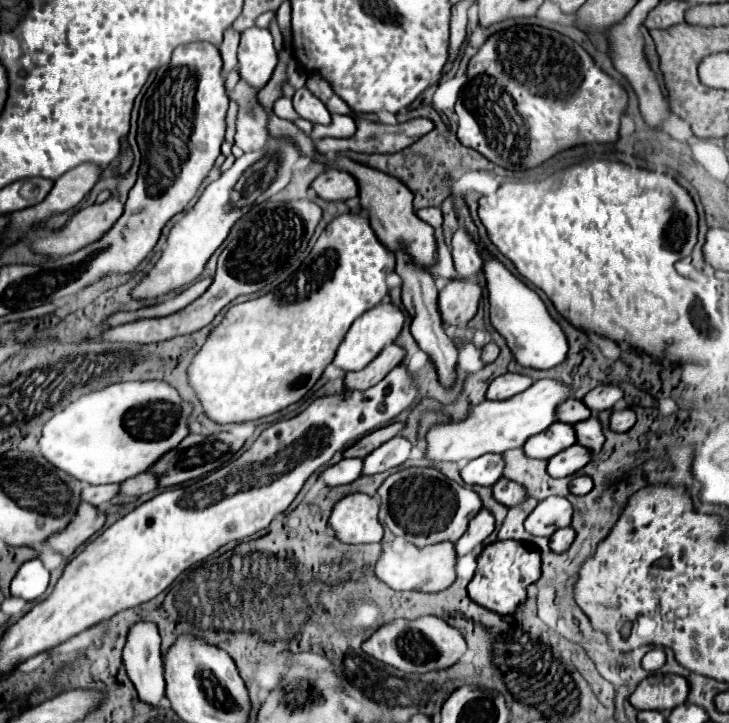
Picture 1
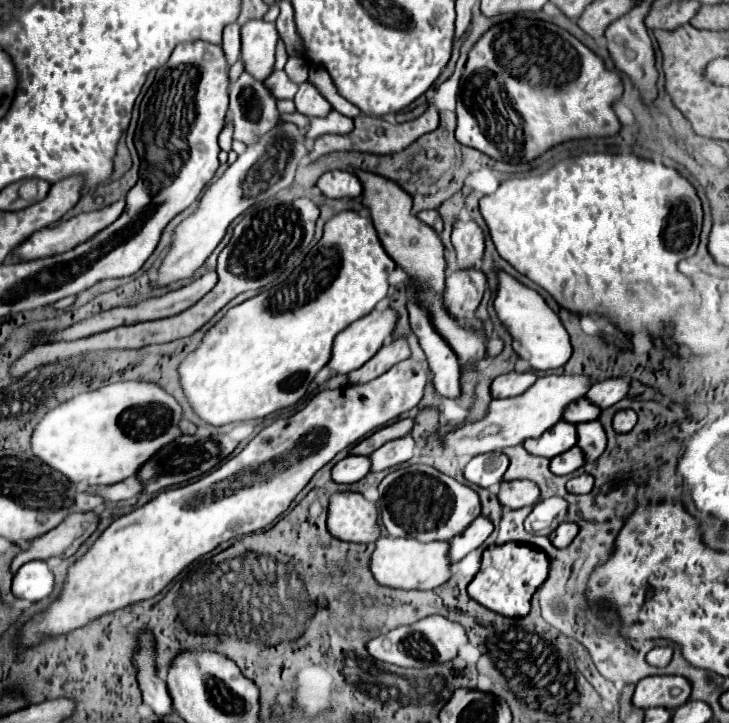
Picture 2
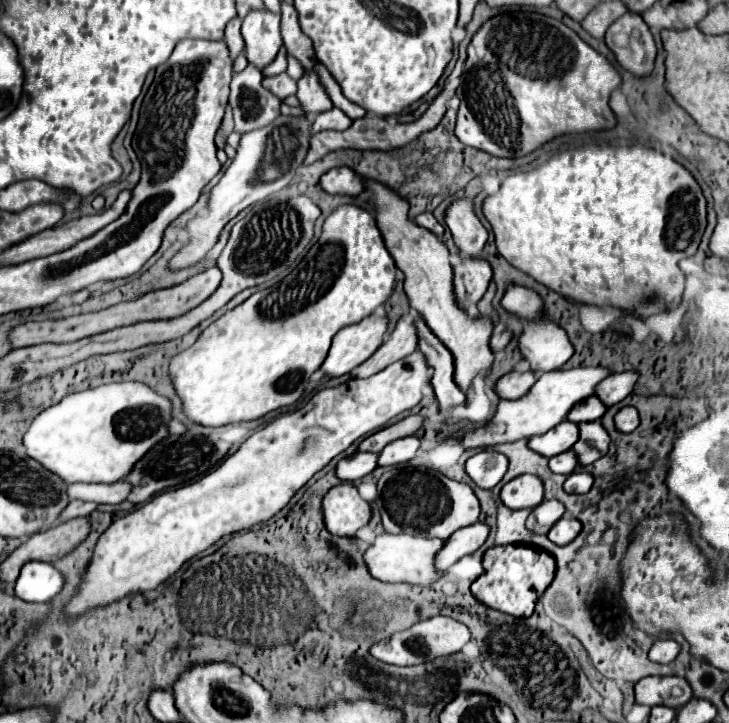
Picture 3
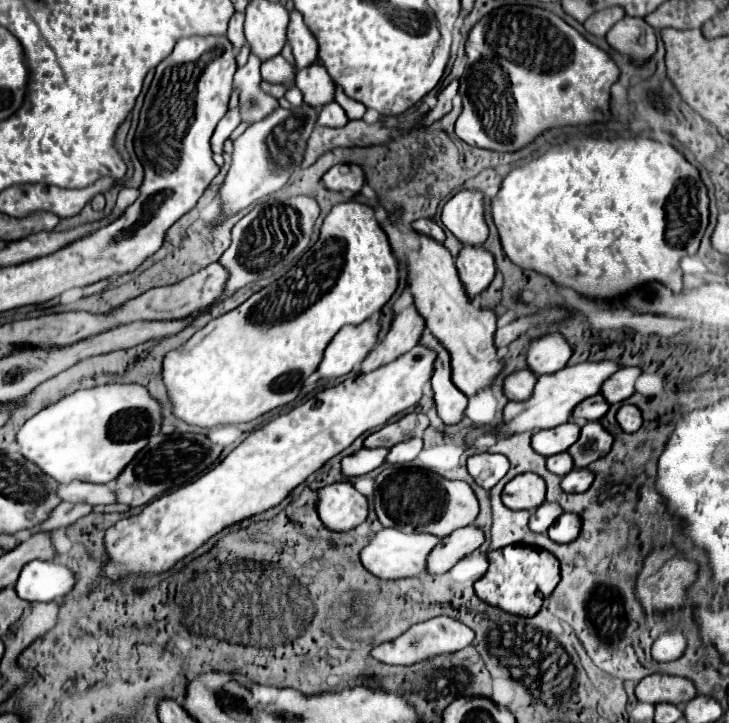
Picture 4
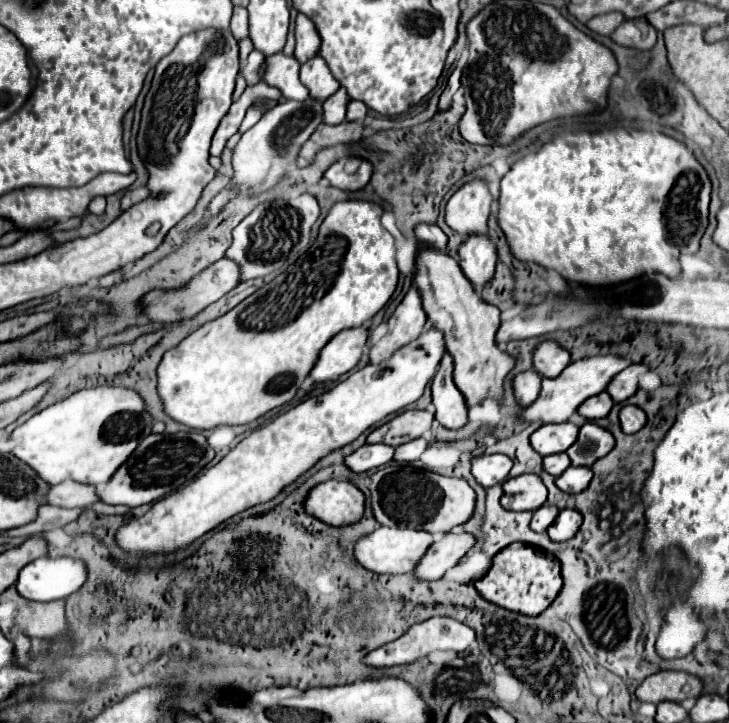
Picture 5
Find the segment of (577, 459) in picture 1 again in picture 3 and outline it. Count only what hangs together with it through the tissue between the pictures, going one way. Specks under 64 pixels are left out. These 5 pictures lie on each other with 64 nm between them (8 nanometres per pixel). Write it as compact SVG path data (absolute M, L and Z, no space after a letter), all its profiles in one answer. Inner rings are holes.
M572 450L550 458L550 470L556 472L556 474L566 474L568 476L568 474L574 472L576 466L578 466L578 460L576 460L576 452L572 452Z

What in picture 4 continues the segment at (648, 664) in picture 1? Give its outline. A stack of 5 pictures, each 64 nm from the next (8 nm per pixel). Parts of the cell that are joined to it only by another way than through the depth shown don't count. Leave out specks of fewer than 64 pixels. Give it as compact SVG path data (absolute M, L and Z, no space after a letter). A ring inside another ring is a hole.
M680 632L662 634L652 646L652 658L656 662L672 662L680 658L686 650L686 638Z

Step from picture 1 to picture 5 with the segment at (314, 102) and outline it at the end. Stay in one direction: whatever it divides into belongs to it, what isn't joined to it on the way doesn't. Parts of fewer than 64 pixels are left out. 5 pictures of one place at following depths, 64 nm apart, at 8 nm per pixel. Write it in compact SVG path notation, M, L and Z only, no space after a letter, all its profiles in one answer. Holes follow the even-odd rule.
M314 56L300 68L300 82L308 88L314 100L326 100L340 88L338 80L332 76L328 66L324 64L324 58L320 56Z

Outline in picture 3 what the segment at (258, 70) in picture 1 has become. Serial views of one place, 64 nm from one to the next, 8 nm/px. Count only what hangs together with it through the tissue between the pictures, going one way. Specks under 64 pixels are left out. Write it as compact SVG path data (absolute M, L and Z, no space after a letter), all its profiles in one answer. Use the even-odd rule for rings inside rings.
M268 10L250 12L242 22L242 36L244 36L244 54L250 64L264 70L278 54L282 46L280 36L280 16Z

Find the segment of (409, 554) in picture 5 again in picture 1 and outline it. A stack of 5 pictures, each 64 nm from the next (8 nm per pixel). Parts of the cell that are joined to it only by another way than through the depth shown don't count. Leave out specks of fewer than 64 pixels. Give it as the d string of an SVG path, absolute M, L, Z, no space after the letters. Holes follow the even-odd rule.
M440 542L426 548L416 548L408 544L404 552L394 552L384 546L384 552L376 564L376 576L394 590L418 590L418 592L442 592L456 580L456 550L452 542Z

